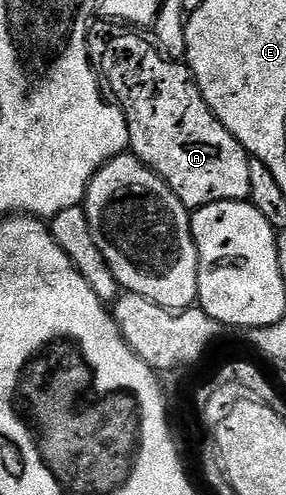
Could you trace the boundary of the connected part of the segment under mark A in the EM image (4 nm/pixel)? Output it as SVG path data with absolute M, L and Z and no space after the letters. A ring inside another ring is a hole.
M141 51L135 53L134 65L130 61L123 65L110 63L105 80L105 84L110 85L114 92L113 100L126 117L133 156L139 157L177 195L180 203L184 203L191 211L210 205L213 201L247 200L250 196L248 167L252 158L243 145L216 119L200 87L194 82L190 66L181 60L169 61L166 57L159 61L150 61L154 59L148 59L147 54Z

